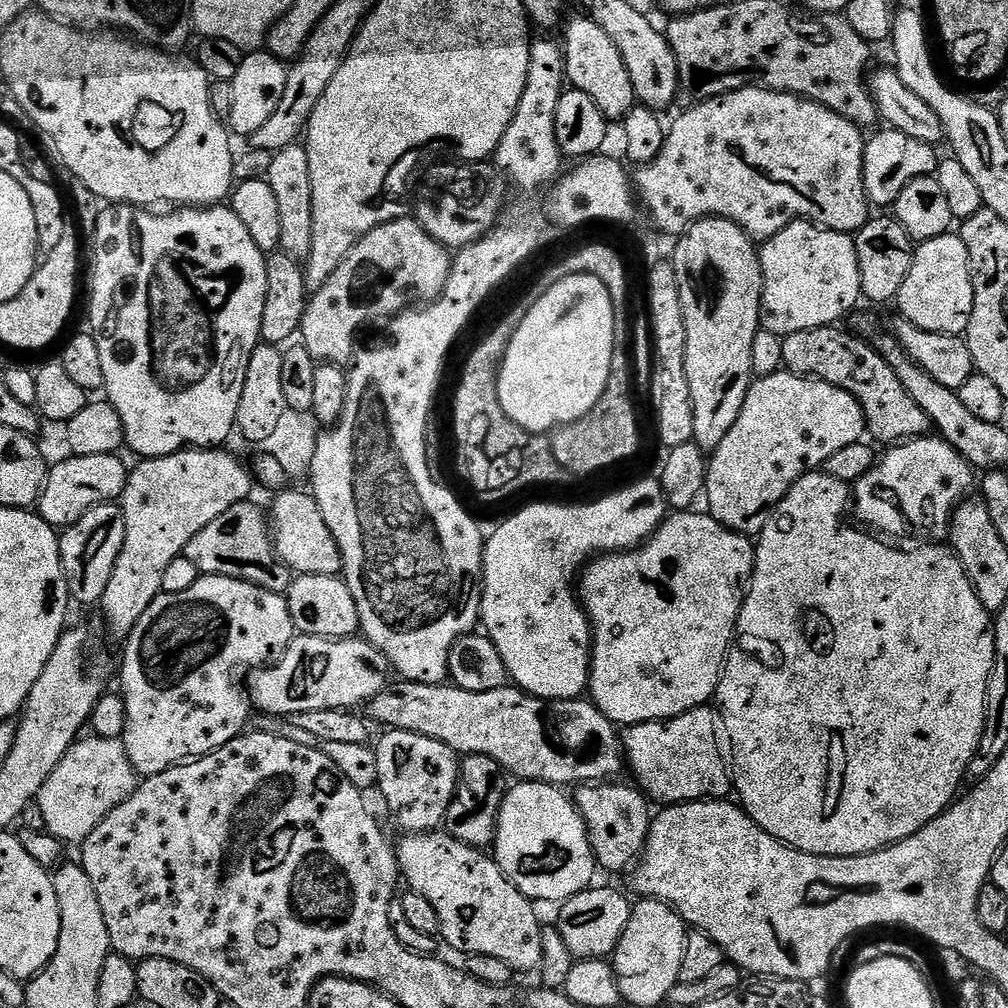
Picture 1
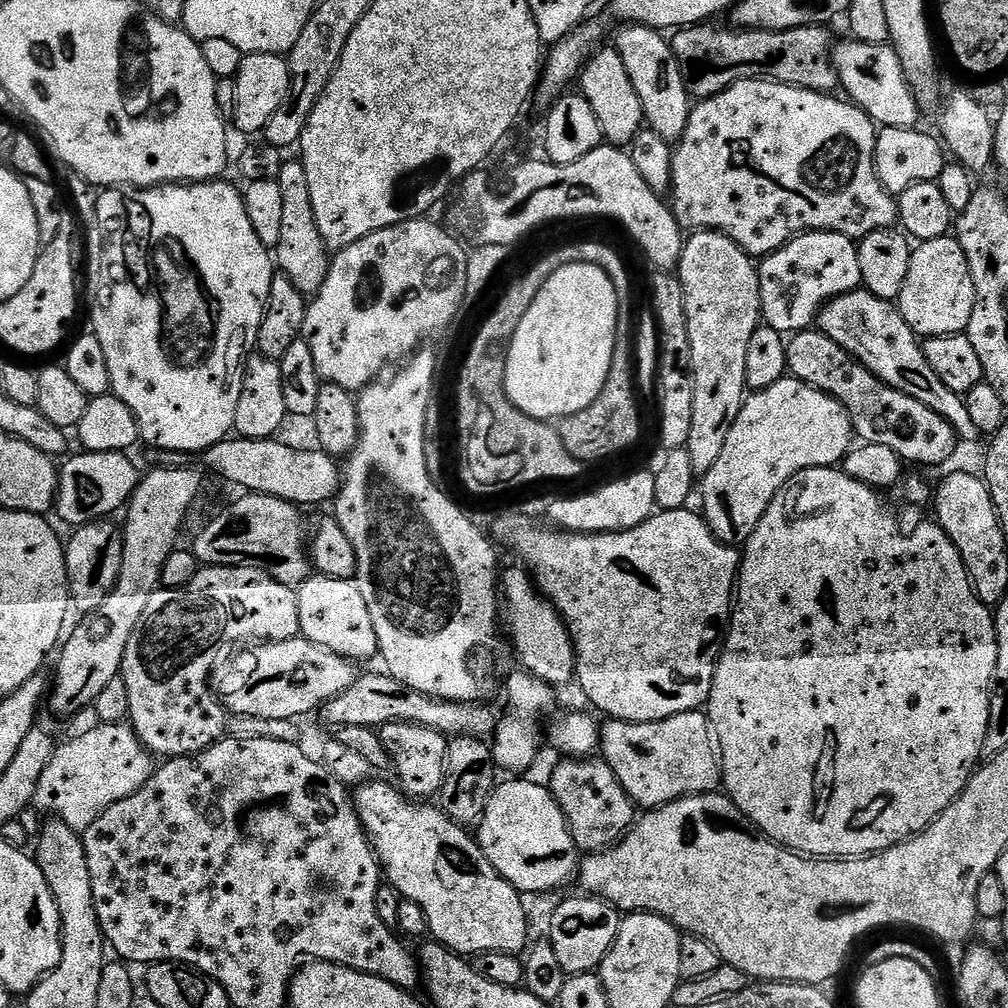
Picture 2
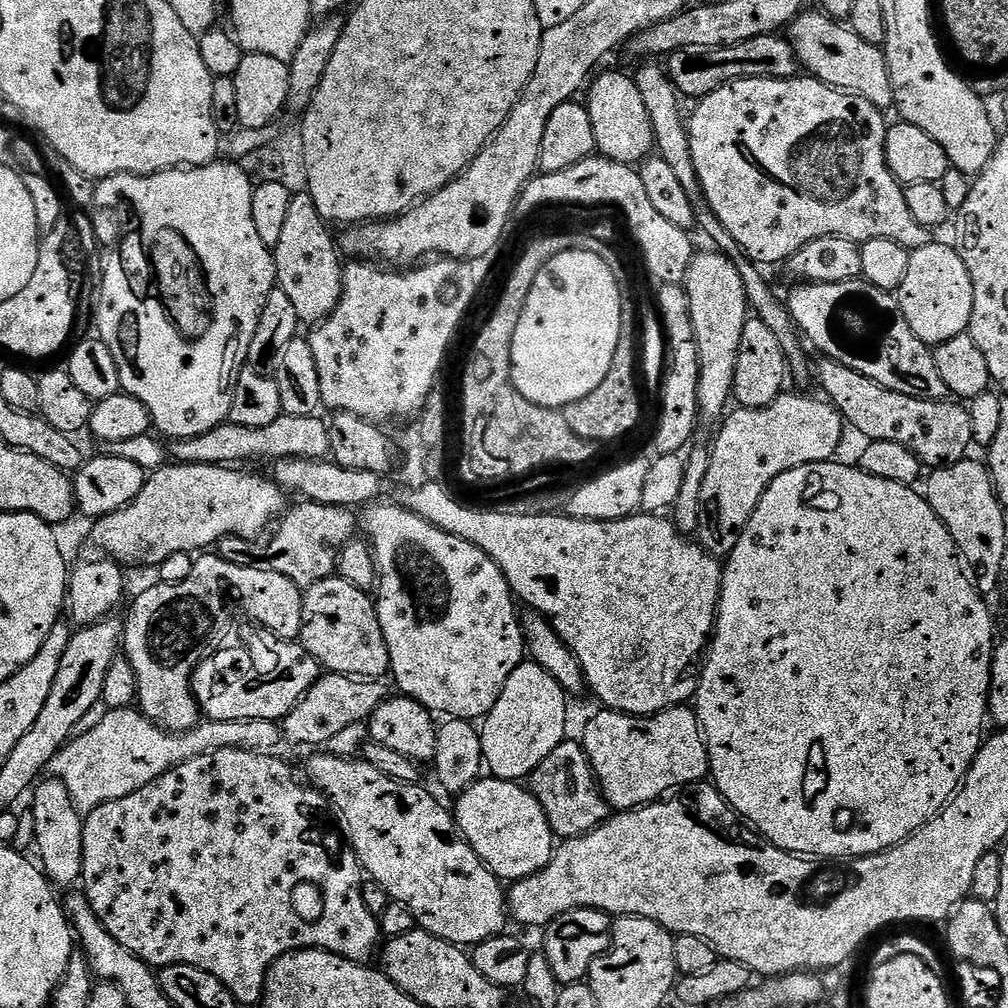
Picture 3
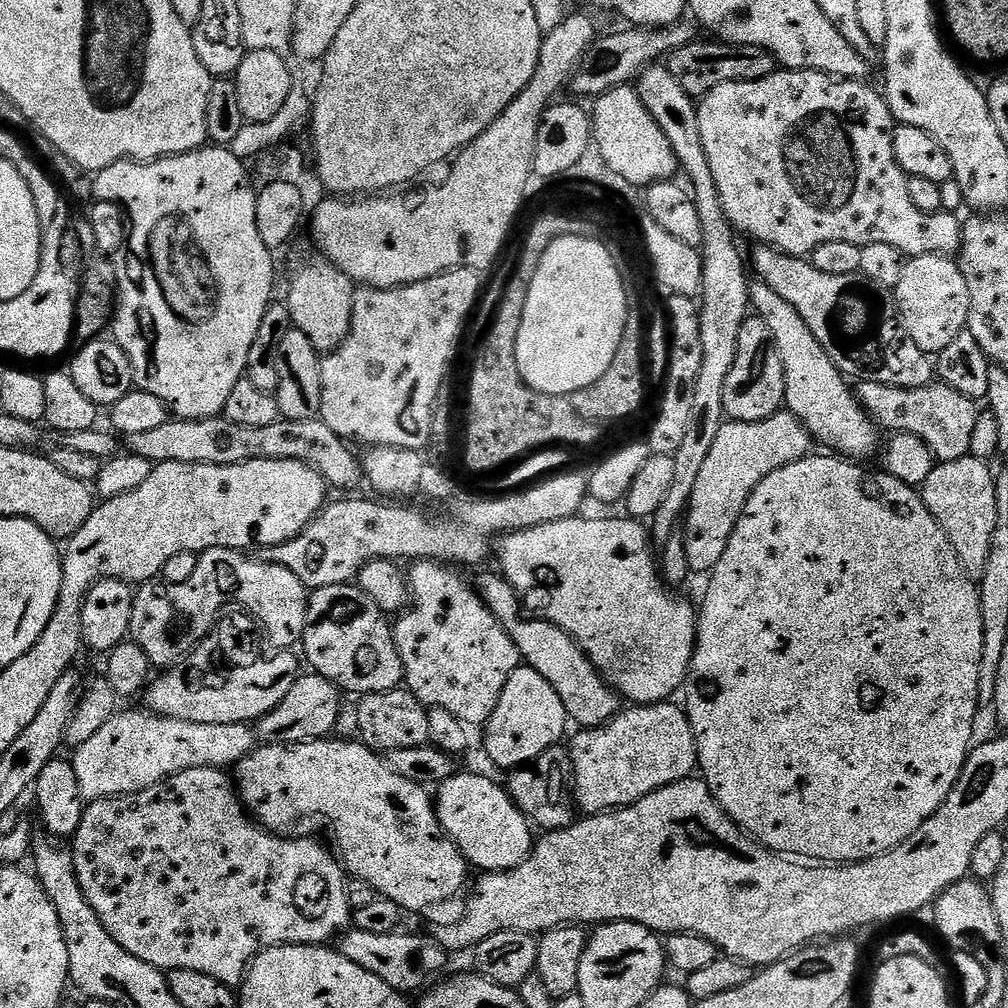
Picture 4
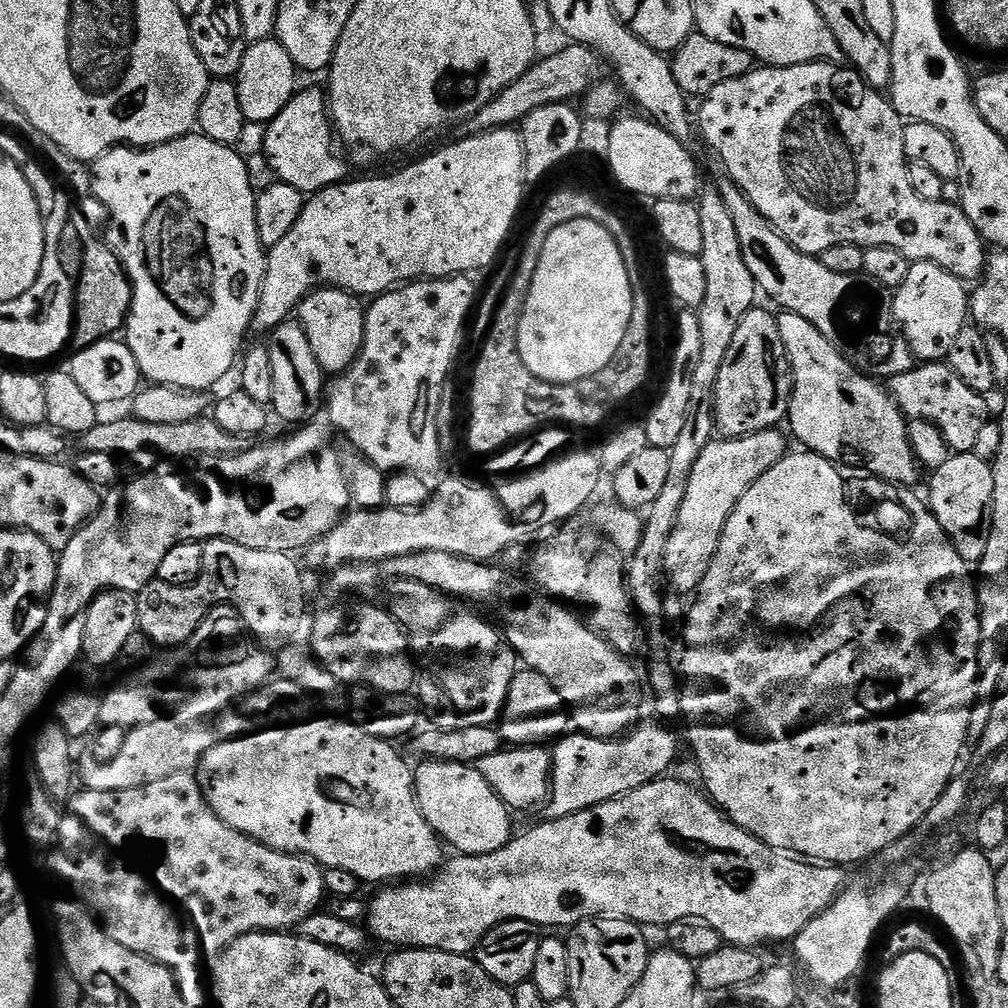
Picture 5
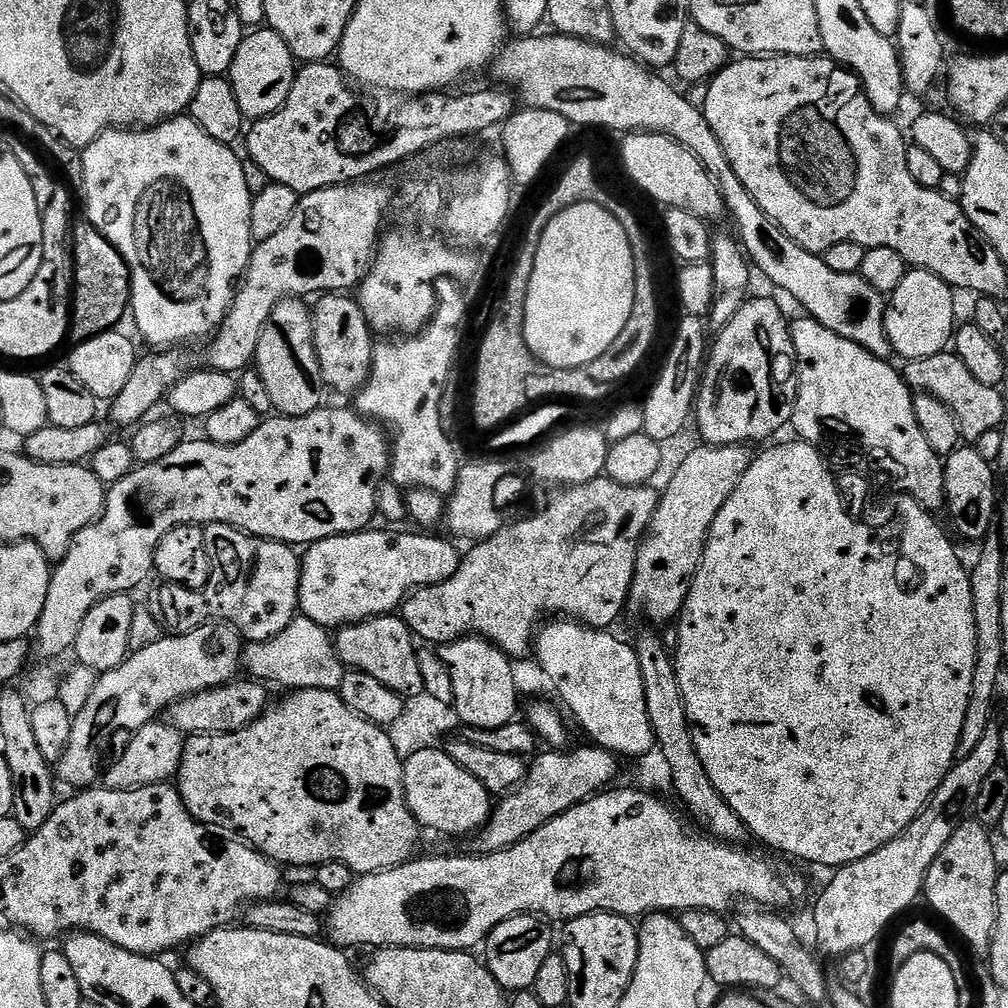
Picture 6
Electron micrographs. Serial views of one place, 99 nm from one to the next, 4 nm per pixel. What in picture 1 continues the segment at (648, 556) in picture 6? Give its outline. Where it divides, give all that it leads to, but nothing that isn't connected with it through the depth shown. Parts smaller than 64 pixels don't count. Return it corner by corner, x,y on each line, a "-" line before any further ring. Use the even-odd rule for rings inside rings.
787,370
753,379
752,385
748,387
746,402
742,402
738,422
730,426
730,434
722,438
708,460
707,511
731,532
755,537
766,526
773,510
782,502
794,482
801,480
808,472
823,469
825,462
838,454
842,446
861,443
865,432
862,406
838,386
830,386
807,376
795,376

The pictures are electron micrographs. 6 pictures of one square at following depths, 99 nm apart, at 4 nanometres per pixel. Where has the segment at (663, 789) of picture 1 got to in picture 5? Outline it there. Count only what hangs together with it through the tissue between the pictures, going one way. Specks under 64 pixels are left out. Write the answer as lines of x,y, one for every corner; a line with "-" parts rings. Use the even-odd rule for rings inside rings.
642,724
611,740
568,734
555,741
550,781
551,819
561,820
627,796
629,792
638,790
643,784
651,784
667,773
664,771
676,760
675,734
660,724

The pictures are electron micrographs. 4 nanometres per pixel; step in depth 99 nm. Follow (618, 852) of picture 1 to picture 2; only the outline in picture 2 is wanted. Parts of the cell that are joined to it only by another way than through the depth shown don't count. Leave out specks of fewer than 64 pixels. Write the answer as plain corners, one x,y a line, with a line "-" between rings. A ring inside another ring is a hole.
564,758
561,761
553,766
546,787
562,810
577,849
591,854
619,844
636,823
638,809
626,790
622,790
618,778
614,778
614,770
610,770
603,758

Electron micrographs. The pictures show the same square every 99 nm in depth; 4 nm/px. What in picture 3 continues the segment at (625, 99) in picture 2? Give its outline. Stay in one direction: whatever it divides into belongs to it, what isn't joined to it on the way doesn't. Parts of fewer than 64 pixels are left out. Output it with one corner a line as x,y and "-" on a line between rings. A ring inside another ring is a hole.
602,72
591,81
587,89
588,100
586,99
590,126
594,126
596,152
619,164
639,165
641,160
647,160
653,155
656,147
650,114
643,105
642,94
639,93
636,81
631,75
623,76
620,72

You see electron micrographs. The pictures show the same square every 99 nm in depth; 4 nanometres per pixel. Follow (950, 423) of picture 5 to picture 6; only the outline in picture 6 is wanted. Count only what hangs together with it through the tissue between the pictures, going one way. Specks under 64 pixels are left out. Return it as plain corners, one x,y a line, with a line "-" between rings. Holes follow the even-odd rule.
945,350
930,358
905,363
903,367
904,382
913,393
933,396
942,401
956,416
961,433
967,439
969,436
969,441
975,442
982,434
995,432
1001,427
1000,423
1004,420
1004,396
1000,393
1001,389
978,382
978,378
966,370
955,351

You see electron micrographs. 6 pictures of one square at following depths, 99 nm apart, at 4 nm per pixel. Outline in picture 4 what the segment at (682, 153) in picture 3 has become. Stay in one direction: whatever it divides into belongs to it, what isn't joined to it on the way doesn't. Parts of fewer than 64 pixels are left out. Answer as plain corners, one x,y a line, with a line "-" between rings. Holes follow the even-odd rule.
756,282
751,285
750,308
758,319
766,322
766,326
772,335
774,346
782,358
782,366
784,367
784,402
787,411
804,423
804,429
808,432
809,437
815,443
817,440
818,443
825,444
828,447
825,449
835,450
844,458
872,456
875,452
877,455
877,425
872,417
865,412
863,403
858,399
857,393
855,396
848,389
849,381
844,373
836,367
836,363
826,354
826,350
822,350
818,338
814,338
814,334
810,334
810,326
806,326
806,322
802,322
798,310
794,310
794,306
790,306
790,302
786,302
786,298
774,294
774,290
770,290
770,286
766,286
763,282

